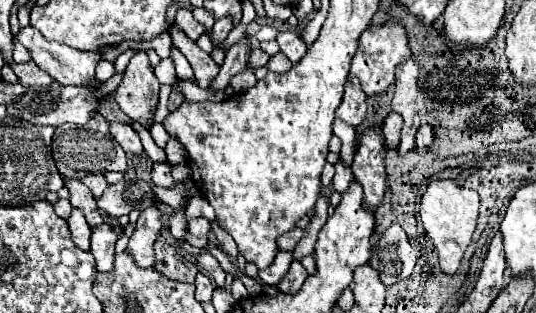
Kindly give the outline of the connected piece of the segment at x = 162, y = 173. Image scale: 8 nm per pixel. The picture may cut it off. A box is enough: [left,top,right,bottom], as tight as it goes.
[152,162,176,188]

